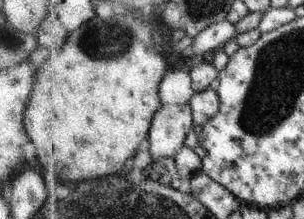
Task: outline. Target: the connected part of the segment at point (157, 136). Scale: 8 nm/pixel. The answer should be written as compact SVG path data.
M192 104L164 105L154 120L150 138L146 144L153 160L173 157L186 145L189 133L196 126Z

